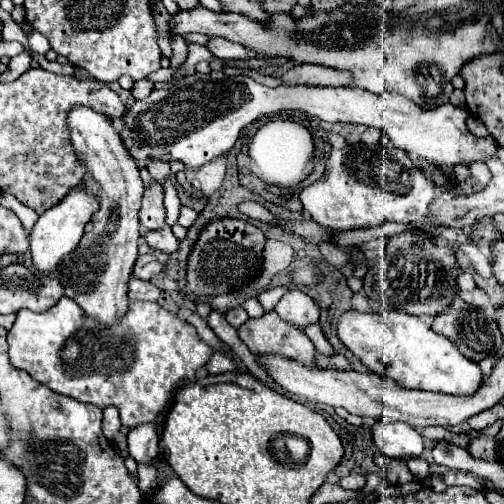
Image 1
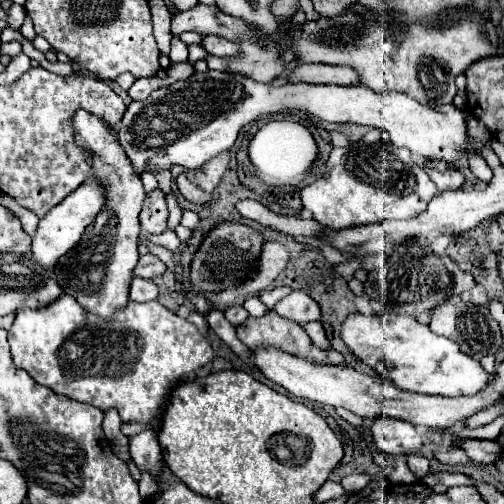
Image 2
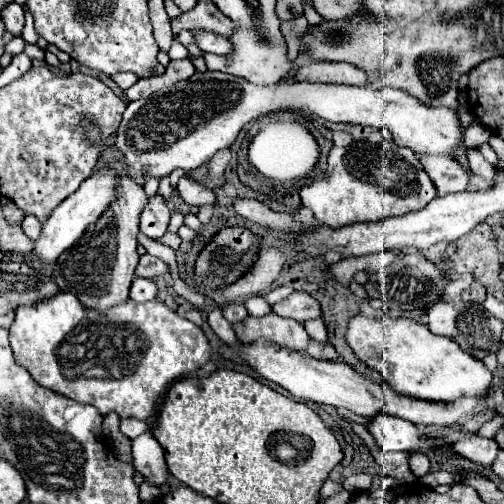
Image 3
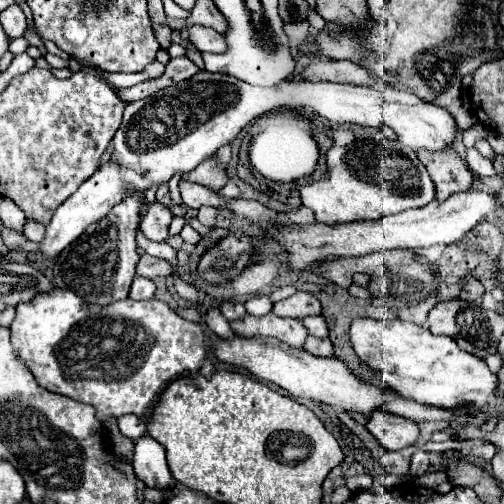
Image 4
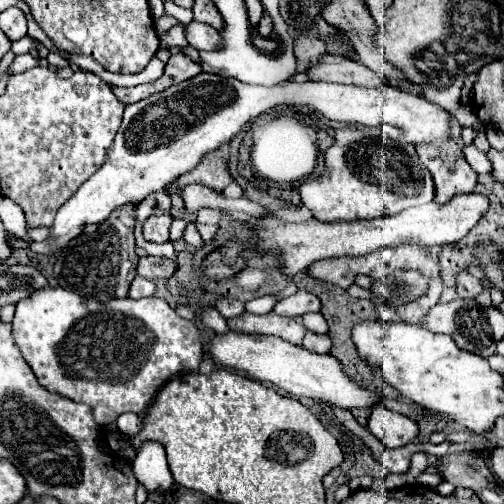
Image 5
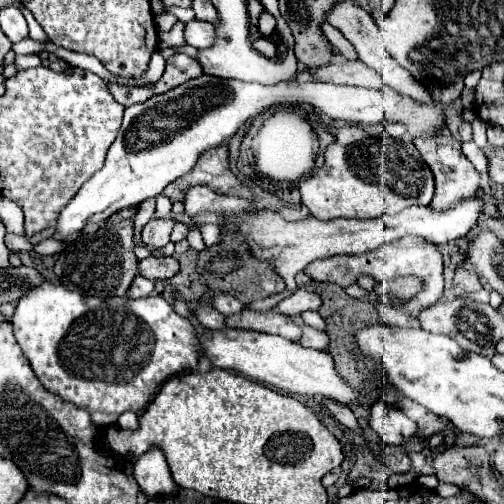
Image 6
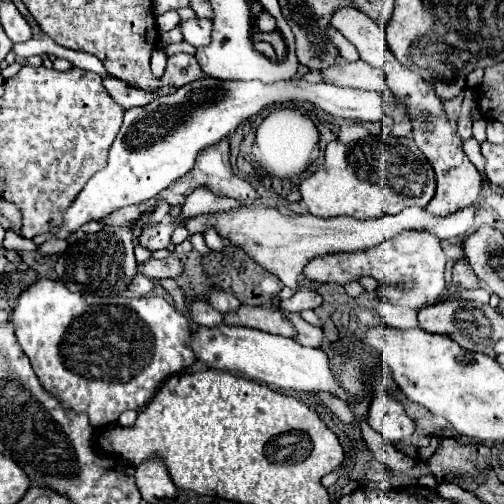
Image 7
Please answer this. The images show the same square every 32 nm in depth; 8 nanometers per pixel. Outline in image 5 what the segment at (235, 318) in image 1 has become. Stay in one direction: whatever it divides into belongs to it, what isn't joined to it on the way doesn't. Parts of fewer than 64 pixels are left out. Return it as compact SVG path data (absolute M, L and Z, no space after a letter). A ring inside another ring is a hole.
M222 296L222 298L216 300L216 310L218 310L224 318L234 318L234 316L244 314L244 304L242 304L240 300L236 300L236 298L226 298L226 296Z

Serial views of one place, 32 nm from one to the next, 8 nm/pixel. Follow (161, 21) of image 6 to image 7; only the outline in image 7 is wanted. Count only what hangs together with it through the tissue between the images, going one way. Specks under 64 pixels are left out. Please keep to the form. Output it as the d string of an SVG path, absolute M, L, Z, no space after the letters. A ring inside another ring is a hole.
M171 10L156 16L156 27L159 32L167 32L175 27L175 17L171 17L171 12L176 11Z

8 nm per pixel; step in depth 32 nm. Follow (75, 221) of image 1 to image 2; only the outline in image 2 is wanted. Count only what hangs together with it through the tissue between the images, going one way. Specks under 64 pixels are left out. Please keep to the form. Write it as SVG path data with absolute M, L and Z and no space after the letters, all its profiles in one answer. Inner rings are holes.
M88 178L78 190L74 190L64 202L60 202L40 220L38 232L32 238L32 254L36 262L40 266L54 266L62 254L78 244L84 228L94 222L94 216L100 214L100 208L104 208L104 184L100 184L96 178Z

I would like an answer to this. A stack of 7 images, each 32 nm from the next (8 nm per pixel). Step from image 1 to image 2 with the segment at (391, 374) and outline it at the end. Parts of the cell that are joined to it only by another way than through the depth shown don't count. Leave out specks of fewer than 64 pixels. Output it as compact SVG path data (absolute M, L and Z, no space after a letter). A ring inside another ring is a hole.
M350 314L342 324L342 340L346 346L354 352L356 358L360 358L364 364L372 366L382 378L392 380L396 388L404 392L414 394L428 394L428 396L474 396L482 388L488 386L492 376L482 368L478 360L472 360L472 356L460 352L458 344L454 340L448 340L444 336L432 334L430 328L422 322L418 322L412 316L402 314L382 314L382 316L364 316L364 314Z

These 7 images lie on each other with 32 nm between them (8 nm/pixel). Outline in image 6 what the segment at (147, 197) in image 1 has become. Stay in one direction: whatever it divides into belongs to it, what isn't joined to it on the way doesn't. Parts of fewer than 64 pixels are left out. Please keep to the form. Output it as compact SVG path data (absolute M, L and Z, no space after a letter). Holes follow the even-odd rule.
M152 218L142 230L142 244L152 246L152 248L166 246L170 242L172 226L174 226L174 220L156 220L156 218Z

